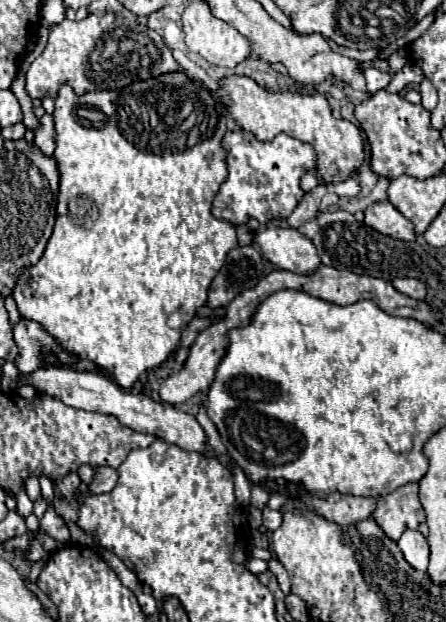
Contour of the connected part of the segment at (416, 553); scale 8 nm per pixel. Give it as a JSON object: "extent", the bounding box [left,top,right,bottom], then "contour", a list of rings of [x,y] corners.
{"extent":[399,529,429,571],"contour":[[[407,529],[401,539],[399,539],[399,549],[405,555],[405,561],[417,569],[417,571],[427,571],[429,563],[429,545],[427,539],[423,537],[421,531],[417,529]]]}

